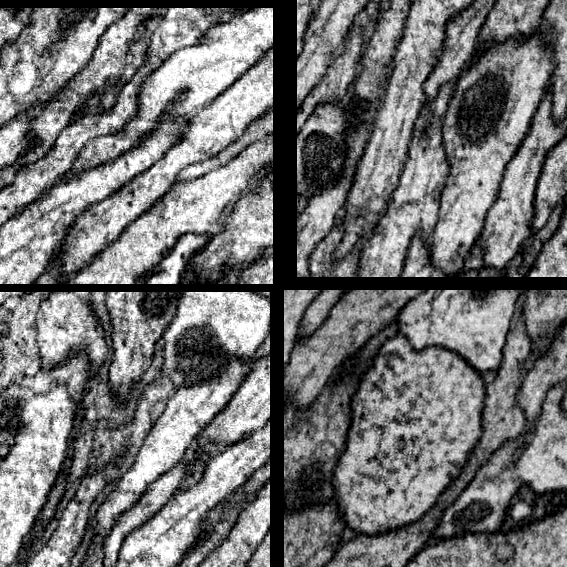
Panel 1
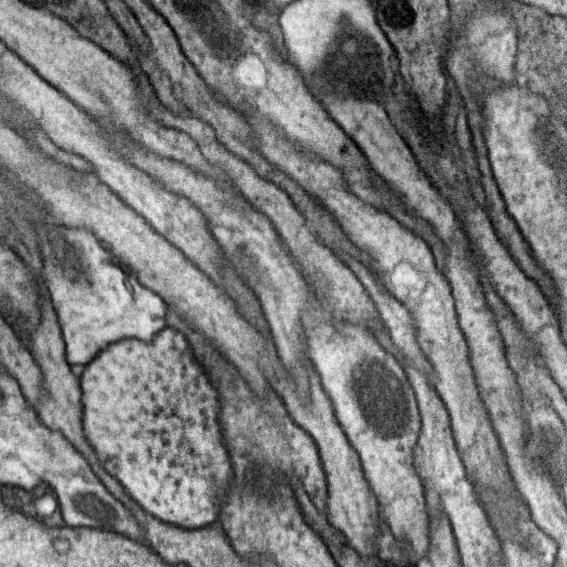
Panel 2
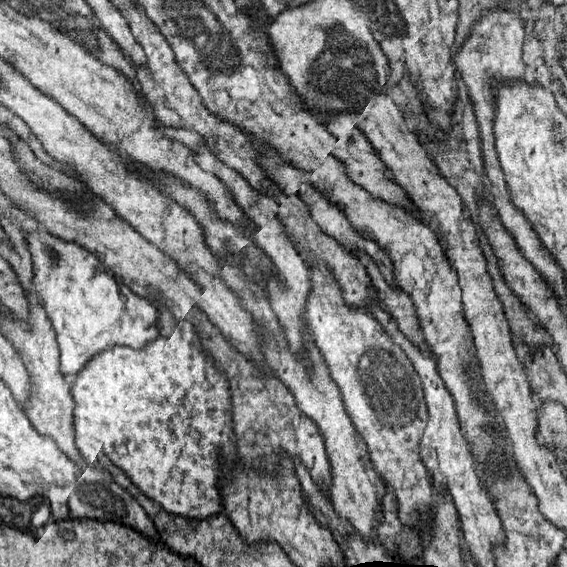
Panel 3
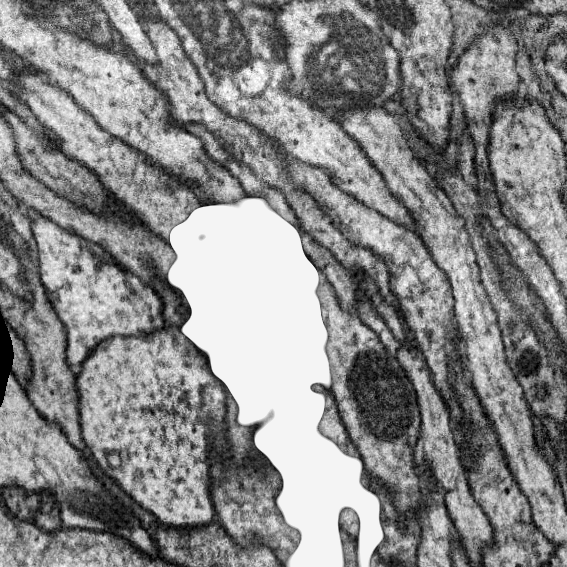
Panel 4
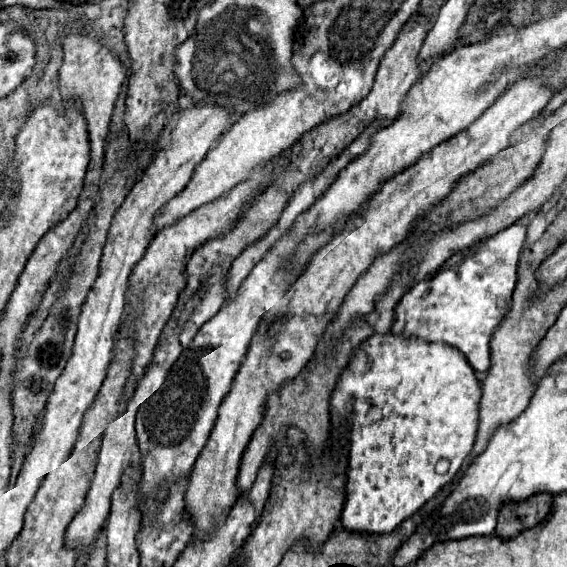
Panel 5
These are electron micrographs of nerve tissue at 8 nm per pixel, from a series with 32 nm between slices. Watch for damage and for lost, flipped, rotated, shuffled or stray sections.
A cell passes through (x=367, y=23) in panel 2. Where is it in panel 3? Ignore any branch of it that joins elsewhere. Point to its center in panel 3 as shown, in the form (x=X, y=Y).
(x=326, y=48)

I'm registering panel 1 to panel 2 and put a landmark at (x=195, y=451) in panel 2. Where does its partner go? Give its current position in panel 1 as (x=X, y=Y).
(x=371, y=457)

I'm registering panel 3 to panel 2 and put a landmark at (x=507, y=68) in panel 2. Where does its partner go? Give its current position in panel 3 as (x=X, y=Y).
(x=514, y=59)

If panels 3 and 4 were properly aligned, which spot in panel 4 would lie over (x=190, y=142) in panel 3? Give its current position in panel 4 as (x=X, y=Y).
(x=197, y=133)

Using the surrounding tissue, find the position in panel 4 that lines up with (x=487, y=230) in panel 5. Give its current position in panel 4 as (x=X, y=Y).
(x=68, y=223)

